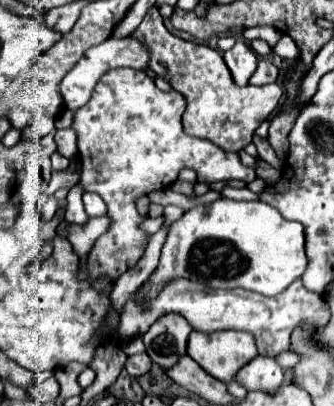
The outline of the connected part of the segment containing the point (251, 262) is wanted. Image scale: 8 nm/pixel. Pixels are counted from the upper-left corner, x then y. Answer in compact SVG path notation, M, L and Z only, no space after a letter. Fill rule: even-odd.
M218 199L208 205L196 205L172 223L168 239L162 247L160 267L170 277L184 277L206 283L212 289L250 289L262 295L278 295L306 269L304 255L304 227L298 221L284 219L274 207L262 201L232 201Z

